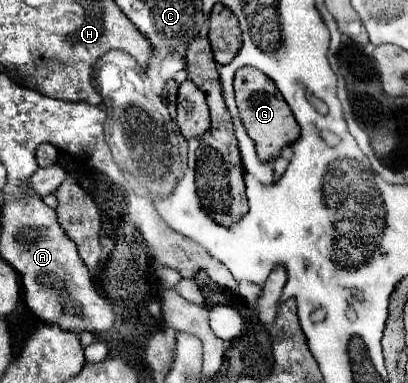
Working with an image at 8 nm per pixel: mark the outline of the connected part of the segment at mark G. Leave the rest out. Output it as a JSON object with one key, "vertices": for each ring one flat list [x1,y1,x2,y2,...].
{"vertices":[[252,67,238,69,236,77,234,77,234,91,236,91,236,105,240,111,240,121,244,123,248,135,254,139,258,157,262,161,276,159,284,145,290,145,300,137,300,127,292,115,288,103,278,93,274,81,268,75,264,75,258,69,252,69]]}

